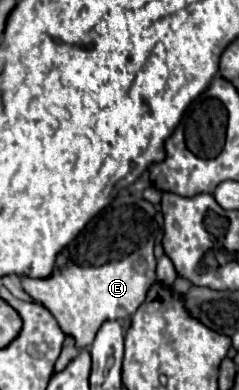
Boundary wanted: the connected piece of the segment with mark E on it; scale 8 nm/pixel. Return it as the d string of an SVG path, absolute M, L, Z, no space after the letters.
M122 188L114 200L96 214L88 226L56 256L54 270L48 278L30 278L20 276L22 288L40 304L44 304L52 316L58 320L62 332L66 336L76 338L76 348L86 348L92 344L98 328L106 320L120 320L132 316L138 306L146 300L150 286L156 282L156 258L154 258L154 242L156 242L156 222L154 222L154 206L142 198L140 192L130 188Z

